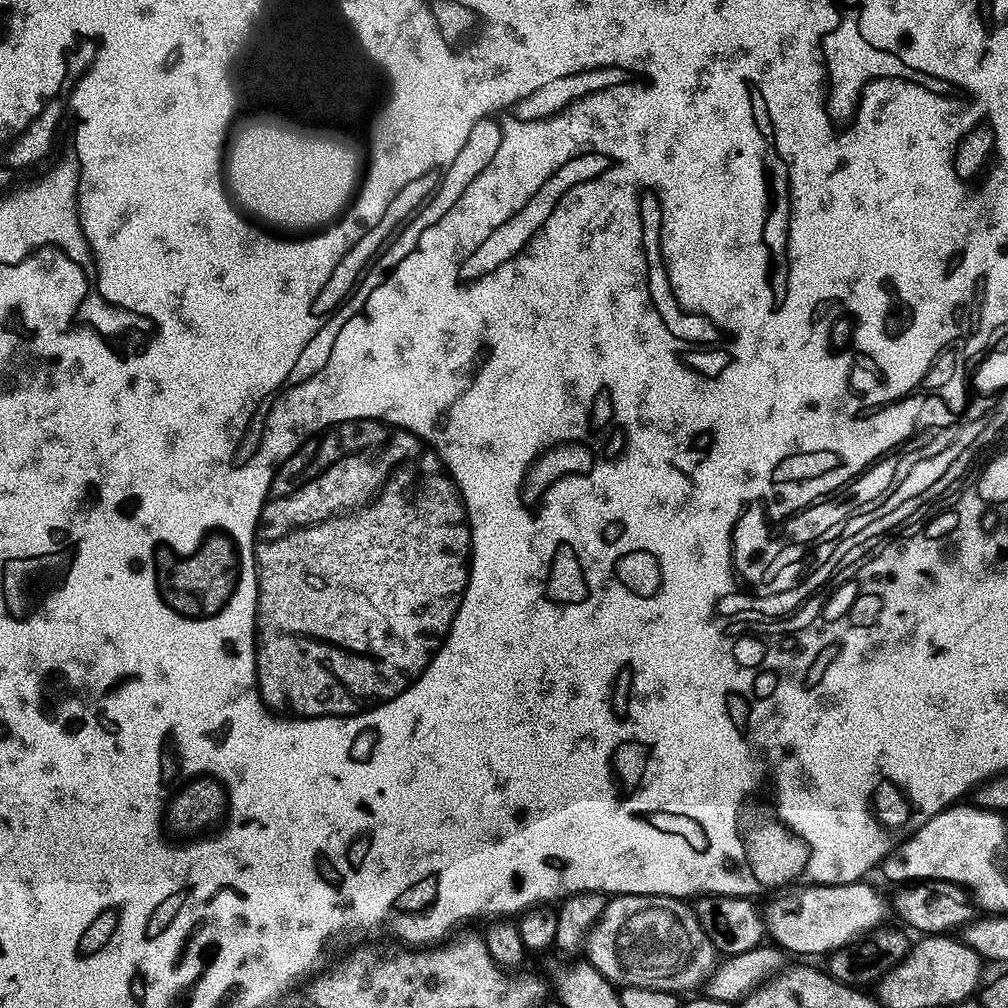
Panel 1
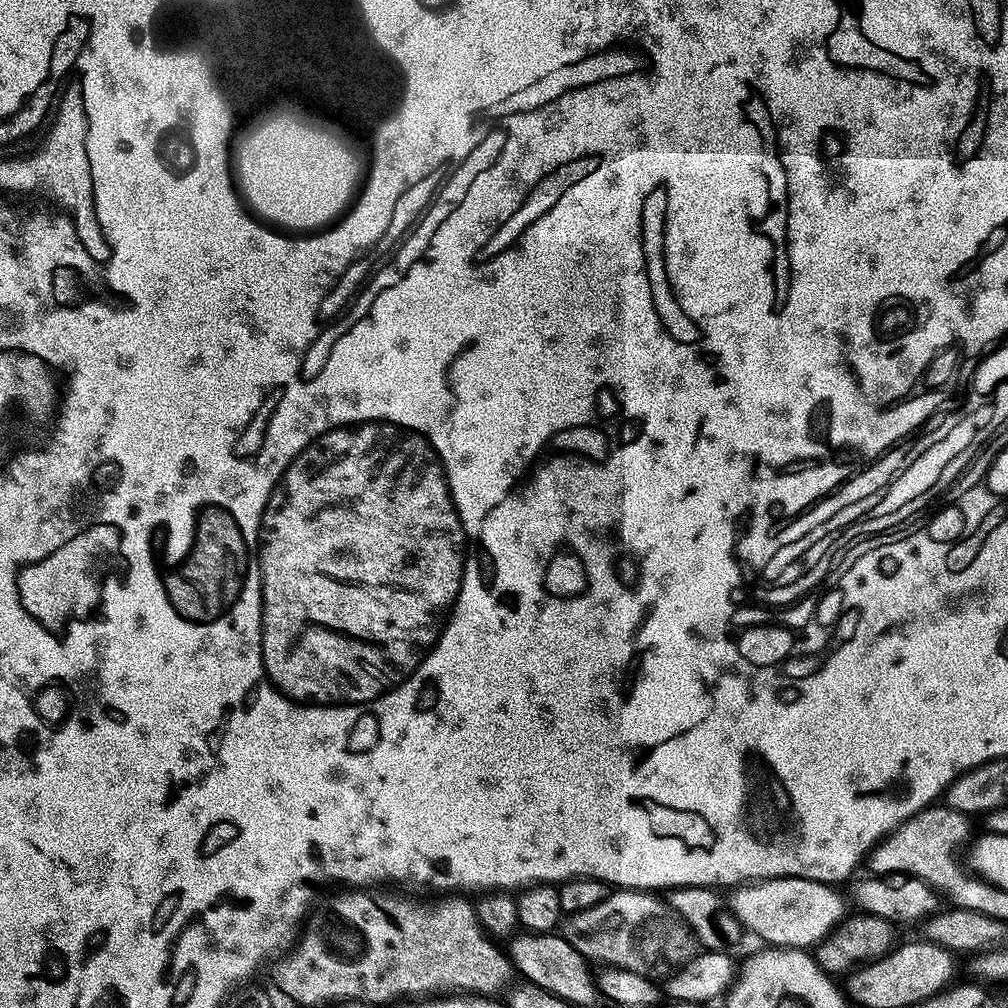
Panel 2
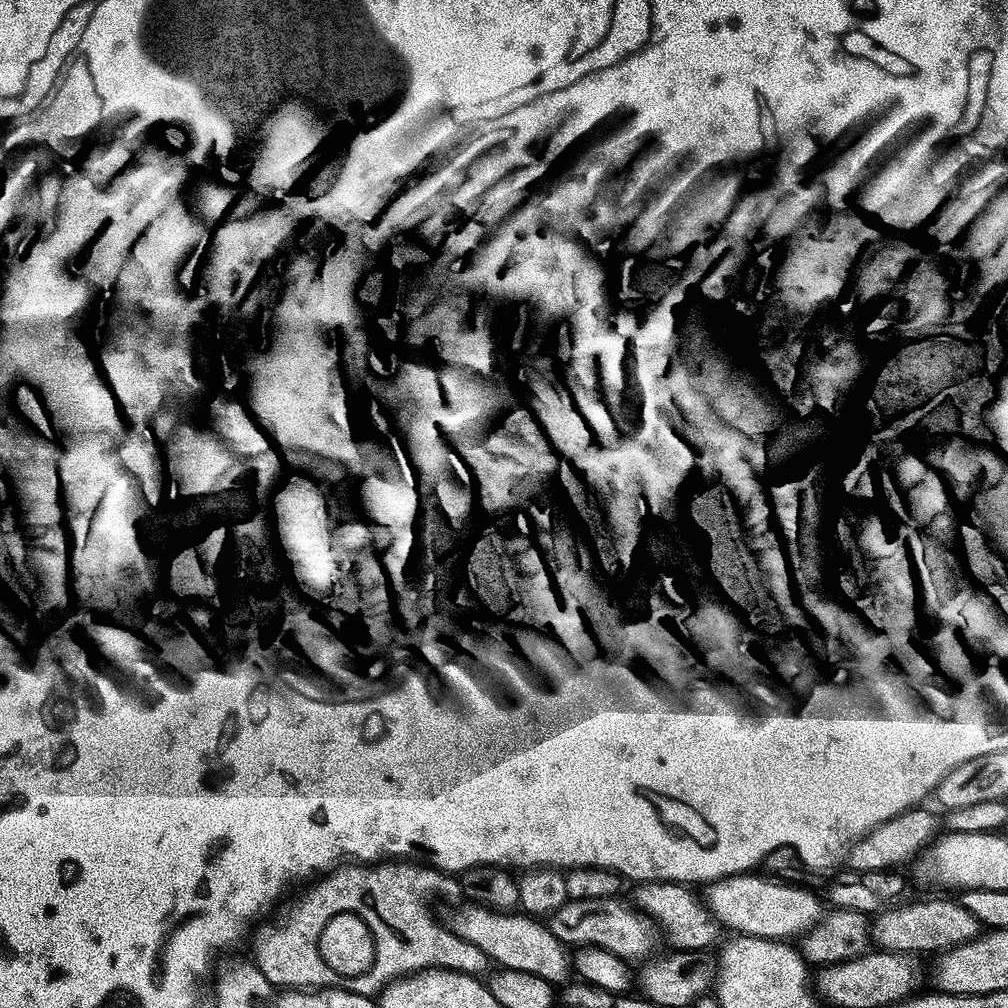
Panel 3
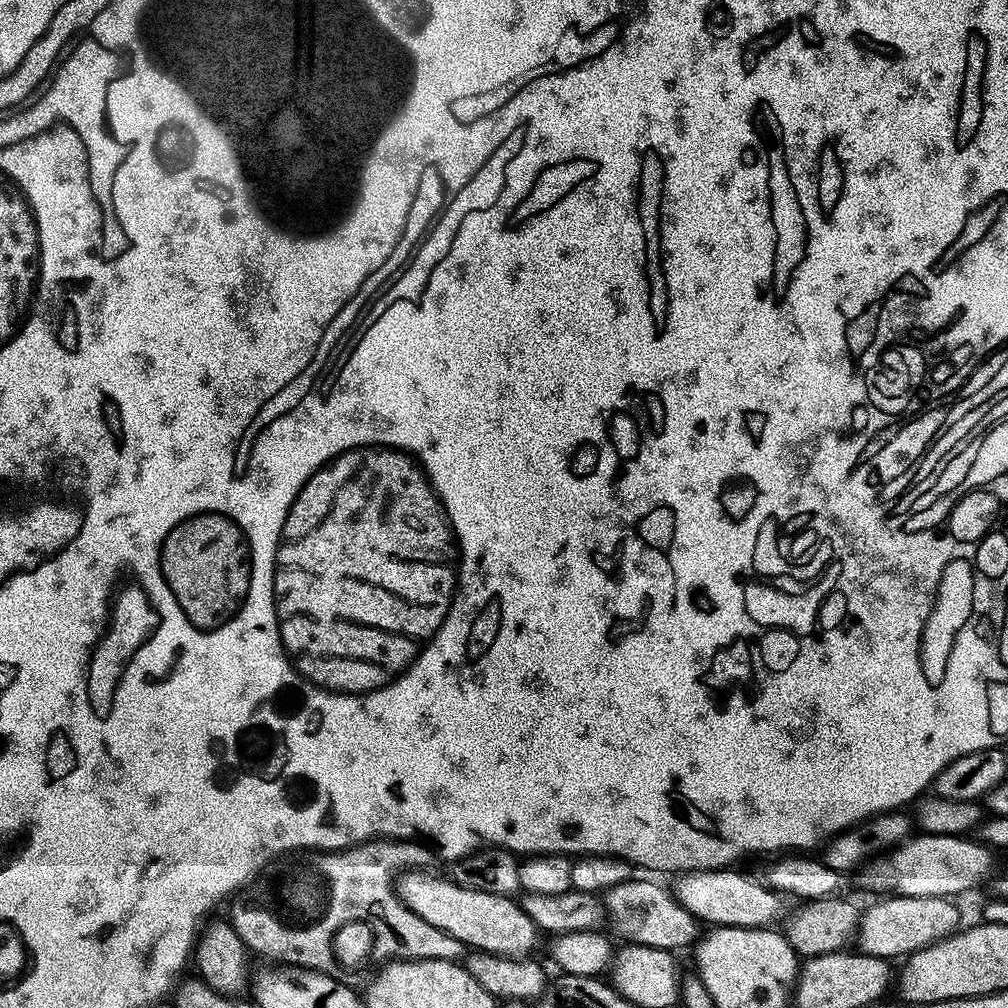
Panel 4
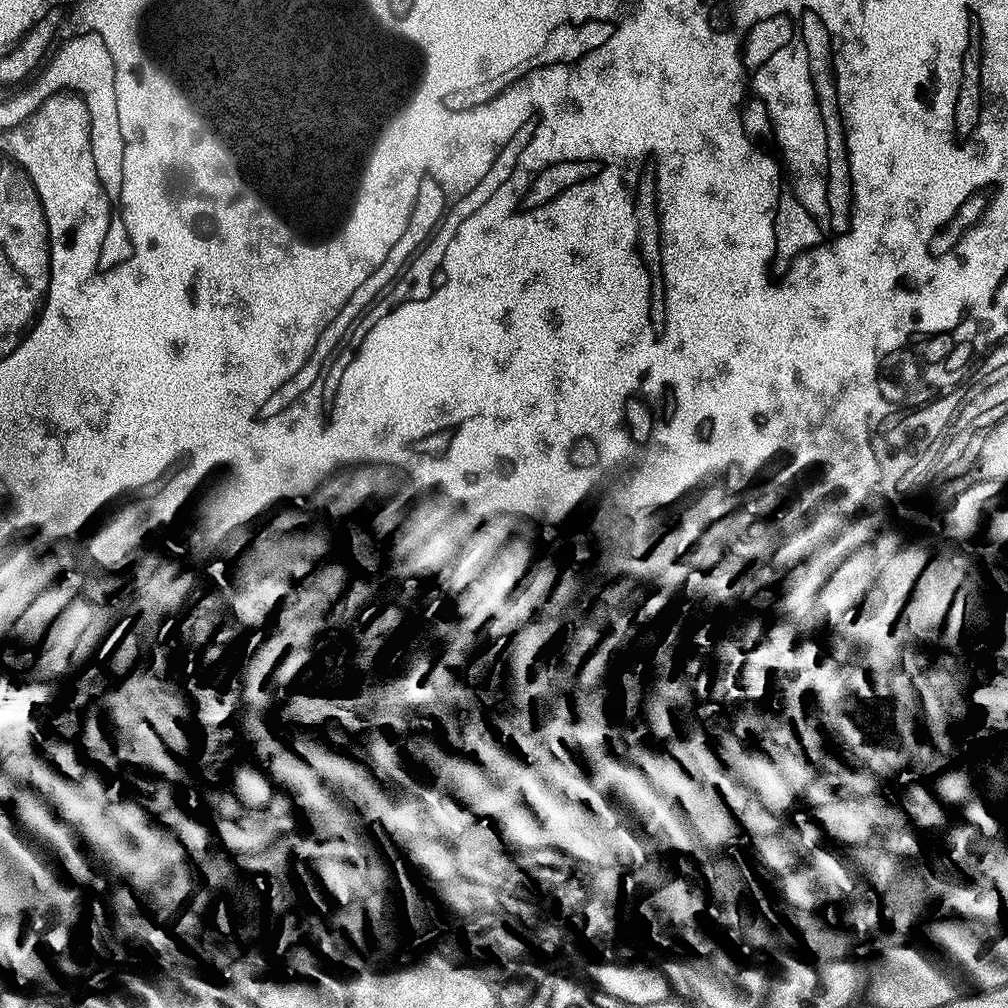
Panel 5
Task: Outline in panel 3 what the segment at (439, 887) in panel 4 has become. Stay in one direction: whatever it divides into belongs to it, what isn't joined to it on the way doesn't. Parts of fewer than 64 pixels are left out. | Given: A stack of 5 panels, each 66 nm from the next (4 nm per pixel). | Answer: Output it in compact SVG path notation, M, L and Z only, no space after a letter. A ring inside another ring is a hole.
M478 903L462 904L461 908L452 912L452 931L457 932L466 942L478 946L478 950L482 950L482 954L486 954L493 965L498 964L496 966L501 969L537 975L553 986L563 985L569 979L569 949L548 929L547 923L527 914L516 916L518 914L496 911Z

